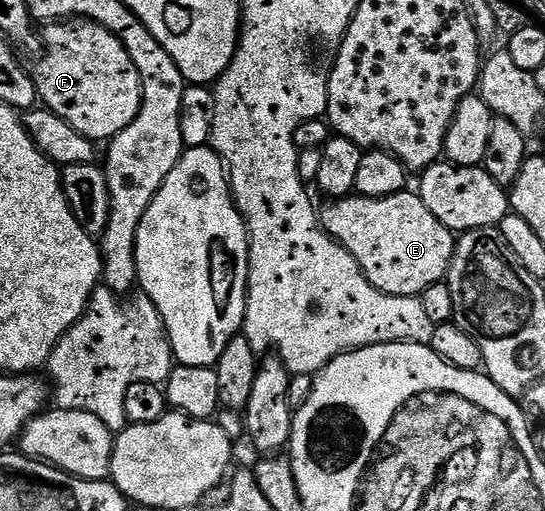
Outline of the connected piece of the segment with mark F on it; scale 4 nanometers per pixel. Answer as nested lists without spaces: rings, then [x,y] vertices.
[[[70,19],[65,23],[51,24],[47,29],[50,30],[44,33],[44,48],[37,58],[38,66],[32,69],[39,102],[60,115],[64,123],[76,127],[76,131],[80,131],[80,135],[84,135],[89,141],[109,142],[110,138],[124,131],[124,127],[128,127],[132,119],[136,119],[142,106],[142,84],[136,71],[136,63],[132,63],[124,43],[120,43],[120,39],[112,35],[112,31],[93,19]]]

